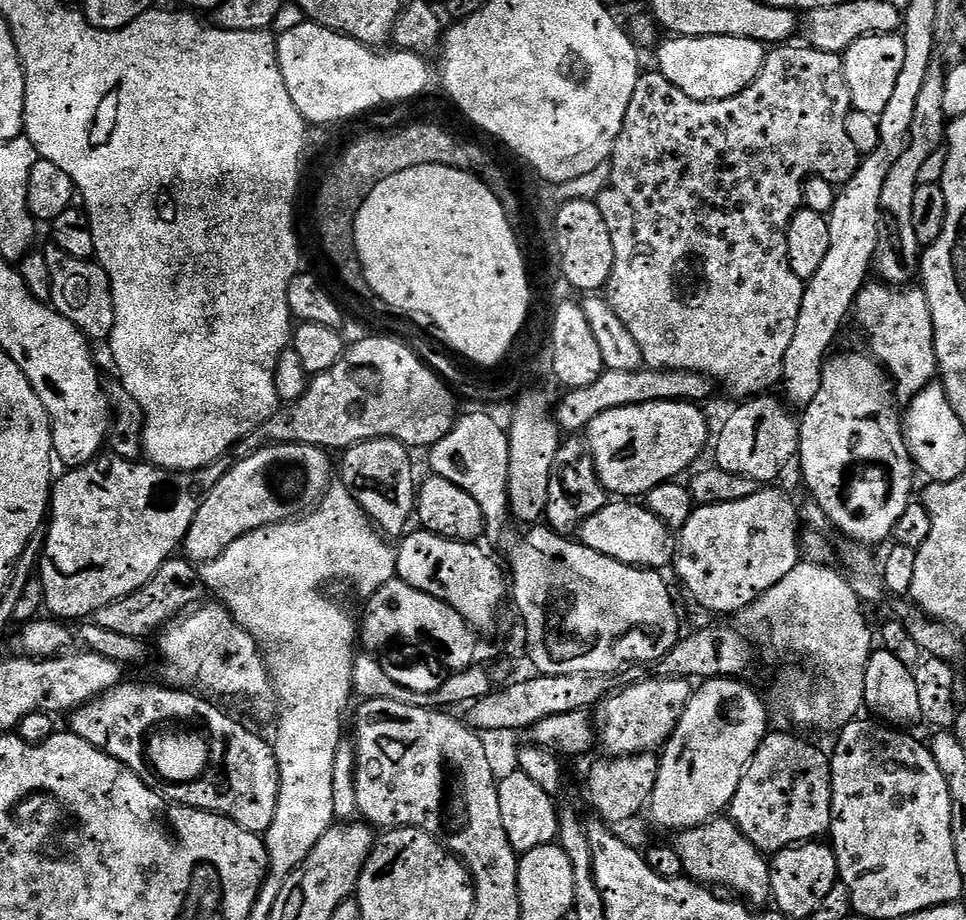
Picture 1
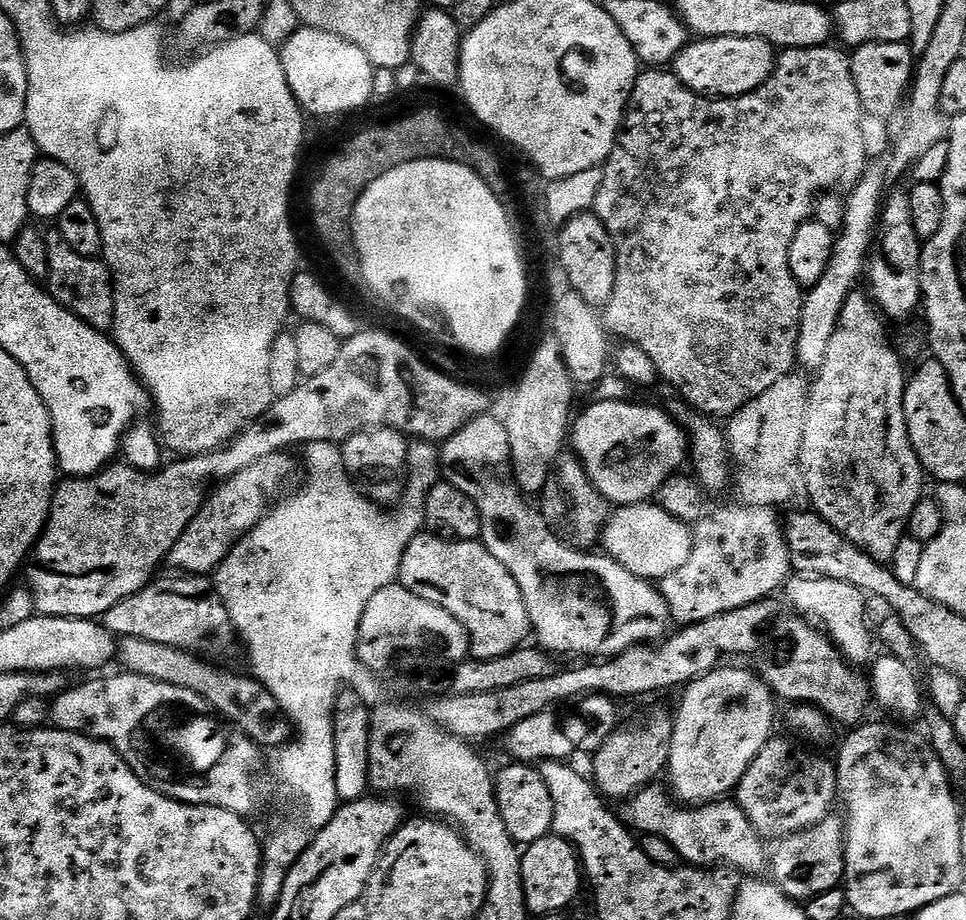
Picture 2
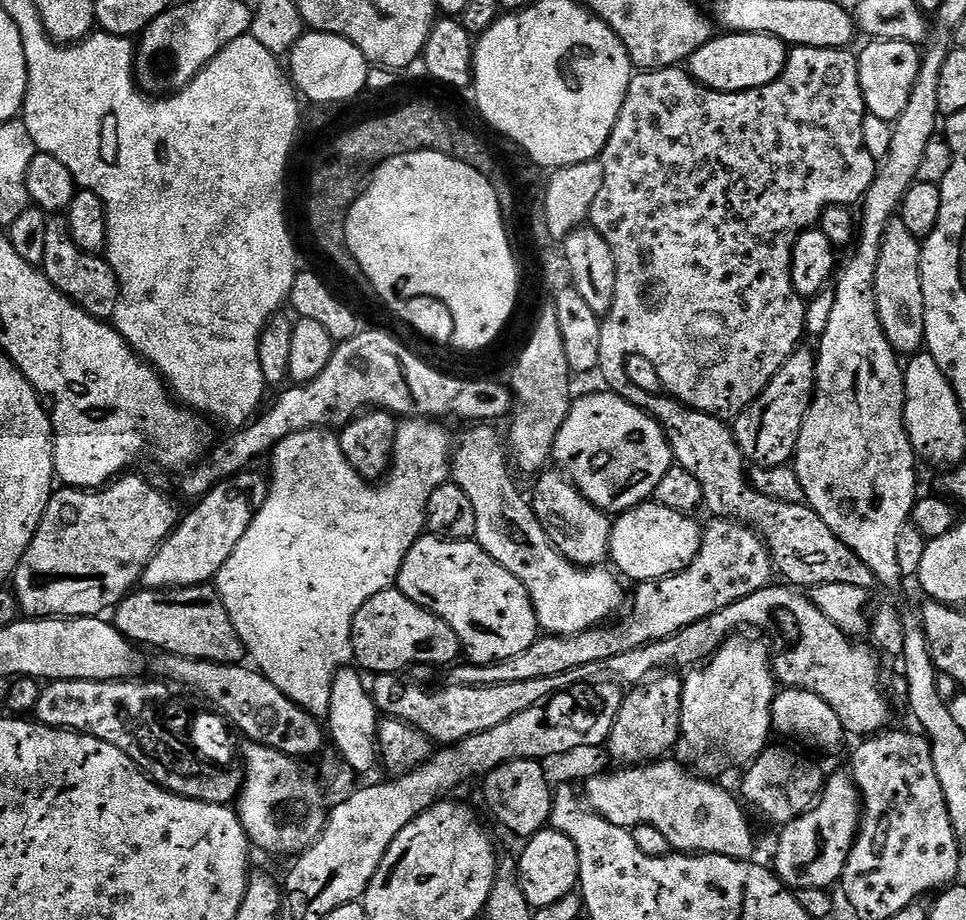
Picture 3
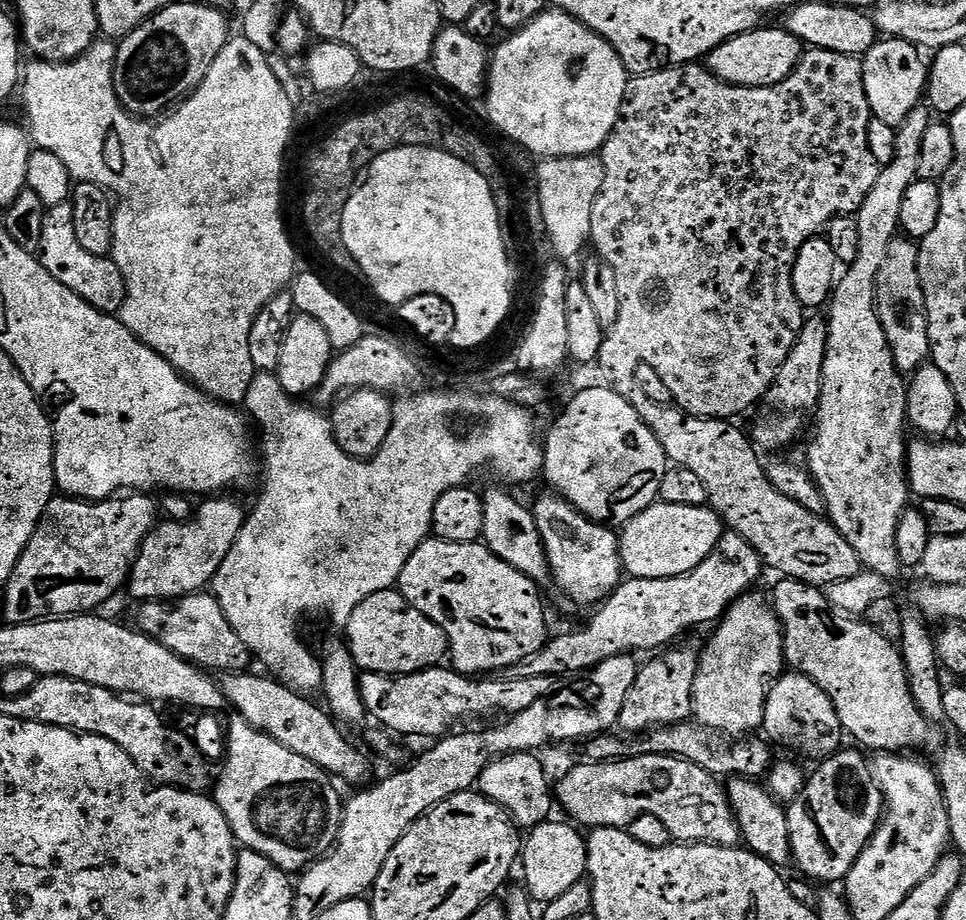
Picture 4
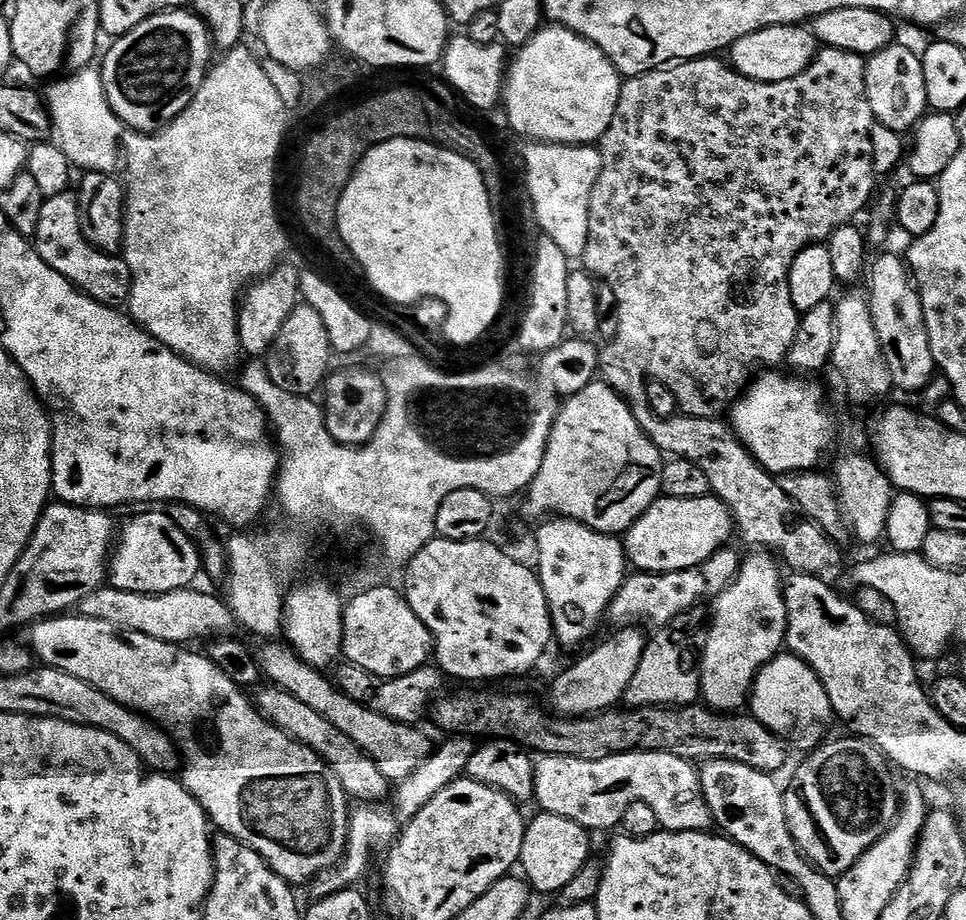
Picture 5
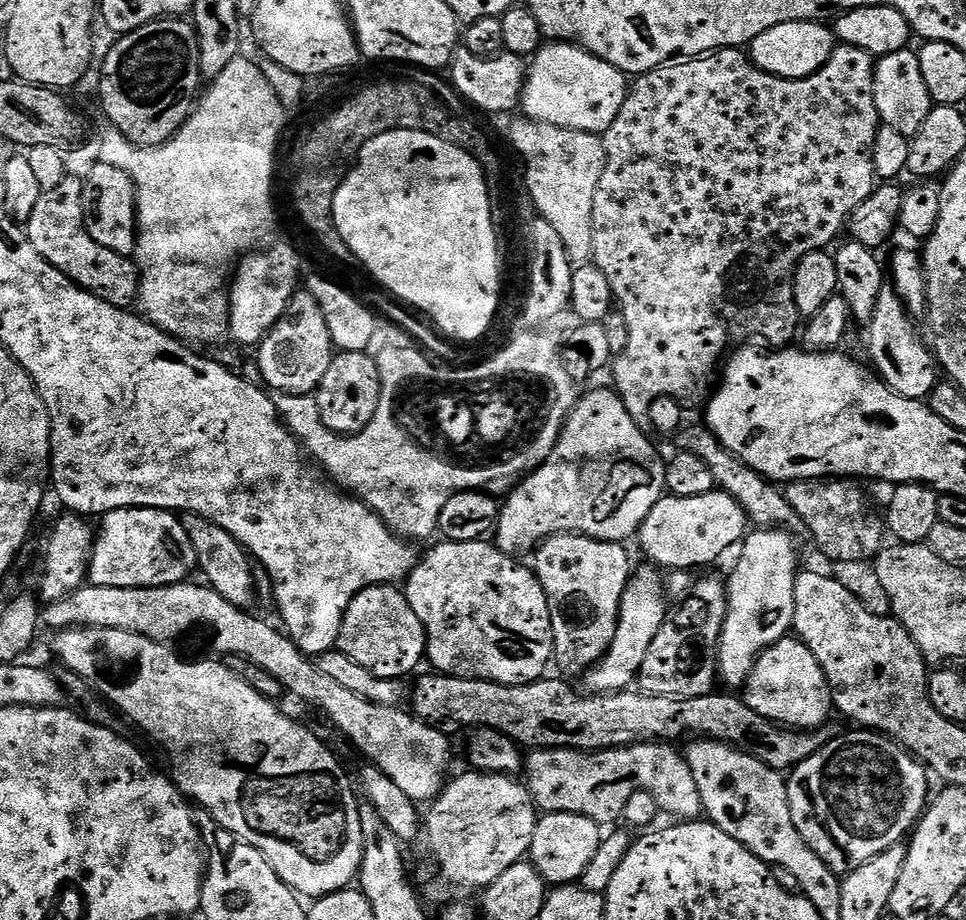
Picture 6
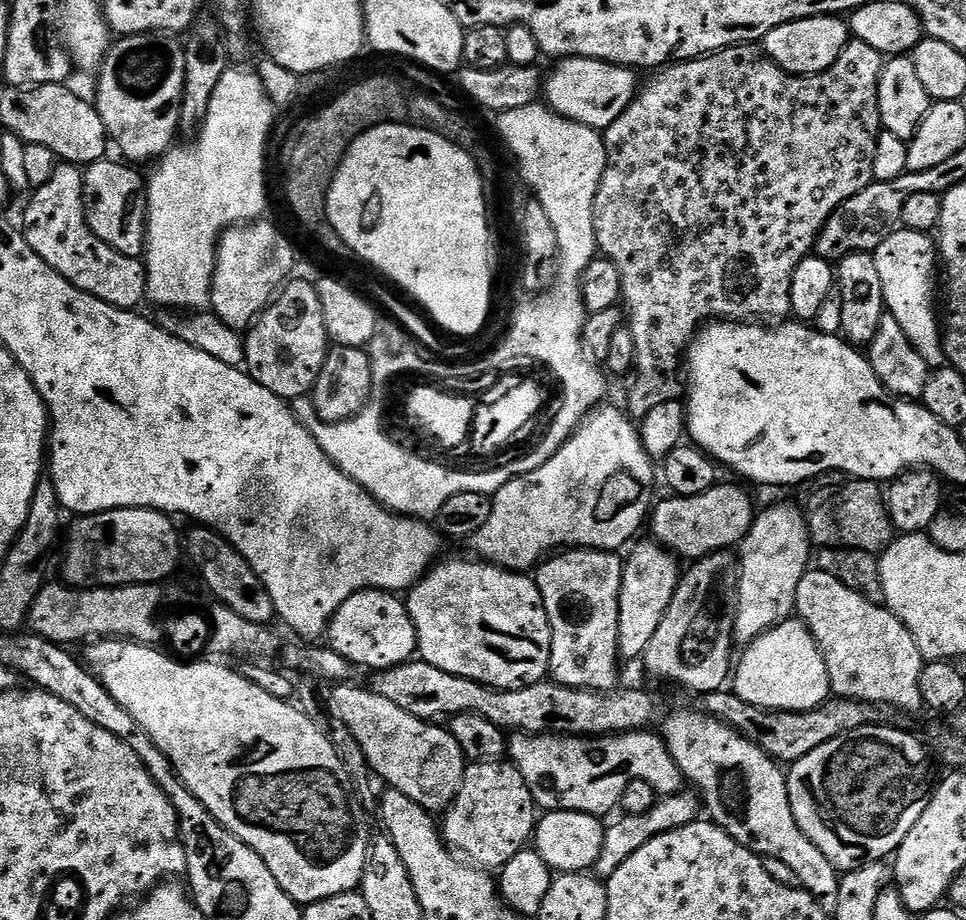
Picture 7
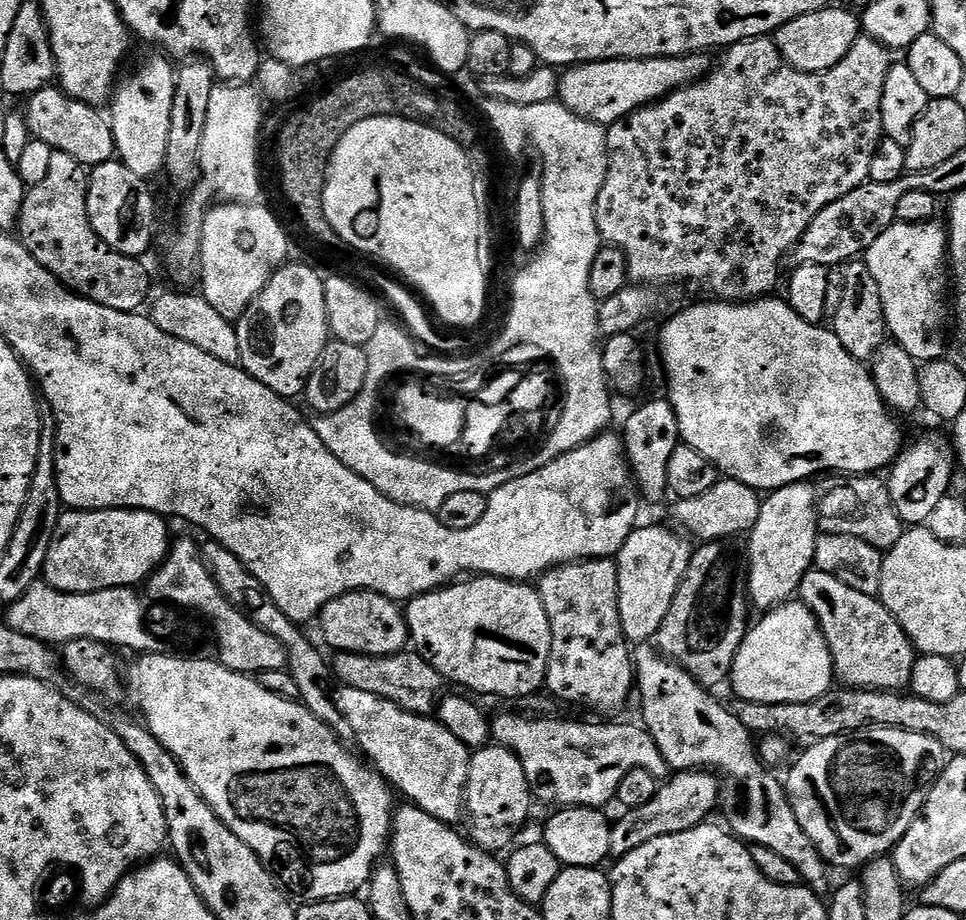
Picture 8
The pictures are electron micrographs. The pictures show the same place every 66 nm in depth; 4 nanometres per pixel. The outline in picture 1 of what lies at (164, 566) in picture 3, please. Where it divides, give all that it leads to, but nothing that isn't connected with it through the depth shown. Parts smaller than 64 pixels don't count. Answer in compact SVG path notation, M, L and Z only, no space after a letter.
M265 444L257 452L247 453L240 458L244 460L229 467L222 482L207 489L206 495L200 501L198 514L184 539L183 555L197 566L206 565L221 556L238 538L265 528L267 524L283 524L286 520L311 512L324 499L334 480L334 460L328 456L331 455L325 449L305 444Z

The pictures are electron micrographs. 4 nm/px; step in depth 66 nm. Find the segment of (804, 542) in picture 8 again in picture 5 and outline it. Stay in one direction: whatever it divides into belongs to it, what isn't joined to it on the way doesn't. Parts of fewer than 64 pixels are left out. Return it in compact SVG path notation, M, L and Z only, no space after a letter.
M752 555L756 556L743 561L736 583L714 601L716 617L712 620L712 629L707 629L708 642L704 661L700 663L703 703L725 714L739 713L743 709L740 707L749 703L756 675L781 655L788 639L788 611L780 580L781 565L771 555Z

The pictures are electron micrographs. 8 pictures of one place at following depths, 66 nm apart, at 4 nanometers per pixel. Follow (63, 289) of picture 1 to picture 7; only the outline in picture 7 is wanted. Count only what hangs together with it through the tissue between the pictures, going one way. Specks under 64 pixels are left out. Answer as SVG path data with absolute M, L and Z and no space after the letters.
M57 163L54 174L50 174L50 182L35 189L31 196L32 201L24 208L22 231L34 254L38 254L38 258L42 258L46 266L58 270L58 274L62 274L62 278L66 278L66 282L70 282L78 290L115 308L136 310L141 307L140 303L145 303L148 294L148 269L145 268L143 259L118 254L118 250L106 246L106 242L102 242L102 238L98 238L90 230L84 213L84 173L77 165Z

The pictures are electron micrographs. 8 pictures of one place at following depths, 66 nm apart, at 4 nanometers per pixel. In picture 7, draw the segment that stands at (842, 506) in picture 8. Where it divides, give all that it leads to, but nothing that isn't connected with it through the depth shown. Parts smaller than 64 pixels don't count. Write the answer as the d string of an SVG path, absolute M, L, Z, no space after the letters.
M849 479L848 484L841 488L836 488L833 492L824 492L821 496L816 496L806 507L806 519L808 522L808 535L813 545L817 544L817 549L826 548L853 548L859 552L871 552L879 554L885 552L894 539L894 529L892 519L888 517L888 506L885 493L881 485L875 480L853 480Z

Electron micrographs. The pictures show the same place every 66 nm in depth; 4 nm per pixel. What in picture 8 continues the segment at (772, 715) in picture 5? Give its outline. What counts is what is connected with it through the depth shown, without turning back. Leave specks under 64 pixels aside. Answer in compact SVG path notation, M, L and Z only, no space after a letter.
M789 602L781 604L779 608L774 608L763 613L764 616L760 621L753 623L749 627L748 632L744 635L742 646L738 650L738 654L732 663L732 675L730 677L730 685L737 692L740 700L749 700L750 702L766 702L767 704L793 704L794 702L814 702L814 698L822 698L827 692L833 691L834 673L832 671L832 655L830 648L826 642L826 638L822 634L822 630L818 626L818 622L814 618L811 610L802 602Z

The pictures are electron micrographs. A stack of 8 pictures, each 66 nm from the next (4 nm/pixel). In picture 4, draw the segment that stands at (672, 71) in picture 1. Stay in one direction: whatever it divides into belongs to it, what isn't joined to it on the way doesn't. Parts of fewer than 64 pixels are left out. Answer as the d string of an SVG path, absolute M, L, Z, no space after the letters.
M761 26L753 32L735 36L715 48L706 57L706 67L722 82L737 84L743 88L769 88L780 84L800 65L802 45L799 38L790 34L787 27Z

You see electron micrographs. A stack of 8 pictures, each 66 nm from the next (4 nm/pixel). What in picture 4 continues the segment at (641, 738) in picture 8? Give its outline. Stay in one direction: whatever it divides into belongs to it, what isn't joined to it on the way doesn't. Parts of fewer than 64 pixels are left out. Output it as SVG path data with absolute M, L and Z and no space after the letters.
M632 756L628 760L609 760L607 762L583 762L572 768L557 783L554 796L560 804L573 816L571 819L585 829L622 828L627 829L634 818L642 814L654 814L654 818L666 825L673 841L689 844L717 844L727 848L735 848L741 843L740 828L732 816L732 807L728 805L728 795L721 781L689 760L677 756Z

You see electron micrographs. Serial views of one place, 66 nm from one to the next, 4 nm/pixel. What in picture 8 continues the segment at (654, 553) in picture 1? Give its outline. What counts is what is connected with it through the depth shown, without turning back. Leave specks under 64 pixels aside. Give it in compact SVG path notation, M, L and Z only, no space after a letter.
M720 478L714 486L710 486L710 490L706 490L706 494L698 494L698 498L676 500L673 503L672 516L689 537L700 542L740 538L736 536L743 537L751 533L753 526L758 522L761 503L761 493L756 489L737 480Z

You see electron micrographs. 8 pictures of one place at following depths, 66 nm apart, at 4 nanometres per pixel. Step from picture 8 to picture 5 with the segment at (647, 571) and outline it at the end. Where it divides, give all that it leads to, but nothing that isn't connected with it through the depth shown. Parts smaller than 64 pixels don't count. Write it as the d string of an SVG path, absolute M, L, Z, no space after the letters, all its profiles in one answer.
M636 626L621 628L593 652L585 651L585 656L577 664L570 665L553 682L551 711L558 716L579 718L599 716L601 712L615 709L623 701L626 686L630 686L630 678L634 678L635 672L638 671L638 662L642 662L642 654L648 645L649 637L640 632L643 631Z

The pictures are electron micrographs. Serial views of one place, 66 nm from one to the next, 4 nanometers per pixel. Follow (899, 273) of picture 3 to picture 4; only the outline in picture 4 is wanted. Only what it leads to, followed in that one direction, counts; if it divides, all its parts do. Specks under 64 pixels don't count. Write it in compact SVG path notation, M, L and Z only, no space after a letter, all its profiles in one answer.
M911 239L893 240L876 279L876 313L882 322L890 354L894 354L896 368L901 374L913 374L930 360L928 311L918 274L919 253L919 247Z

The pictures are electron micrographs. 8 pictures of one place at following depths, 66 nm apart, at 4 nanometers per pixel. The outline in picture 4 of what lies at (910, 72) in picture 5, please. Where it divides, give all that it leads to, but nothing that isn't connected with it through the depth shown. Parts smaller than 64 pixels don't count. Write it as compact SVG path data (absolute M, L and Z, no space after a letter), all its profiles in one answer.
M881 39L862 57L866 98L875 119L898 129L915 108L921 107L928 86L929 65L923 60L921 49L905 40Z

